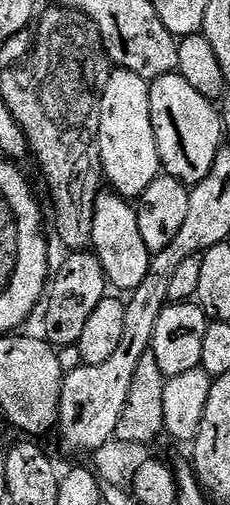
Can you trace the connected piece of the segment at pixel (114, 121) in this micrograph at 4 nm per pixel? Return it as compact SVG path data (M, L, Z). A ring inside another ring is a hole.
M115 68L104 87L100 103L98 150L102 171L109 188L127 199L141 197L143 191L160 176L162 160L156 147L150 110L150 81L127 69Z

